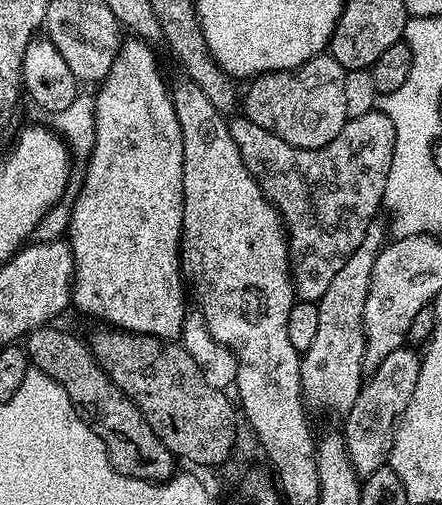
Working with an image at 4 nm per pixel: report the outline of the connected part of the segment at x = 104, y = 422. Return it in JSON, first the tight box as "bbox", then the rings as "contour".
{"bbox":[24,325,176,483],"contour":[[[58,325],[37,327],[26,335],[24,346],[31,364],[37,370],[48,373],[48,377],[56,380],[64,393],[68,393],[72,405],[78,410],[78,416],[85,419],[100,441],[104,441],[108,457],[121,475],[129,479],[146,479],[150,483],[169,479],[176,471],[176,456],[164,446],[160,437],[156,437],[156,433],[152,433],[152,425],[144,421],[137,405],[123,395],[120,388],[110,380],[108,373],[104,373],[89,346],[54,326]]]}

